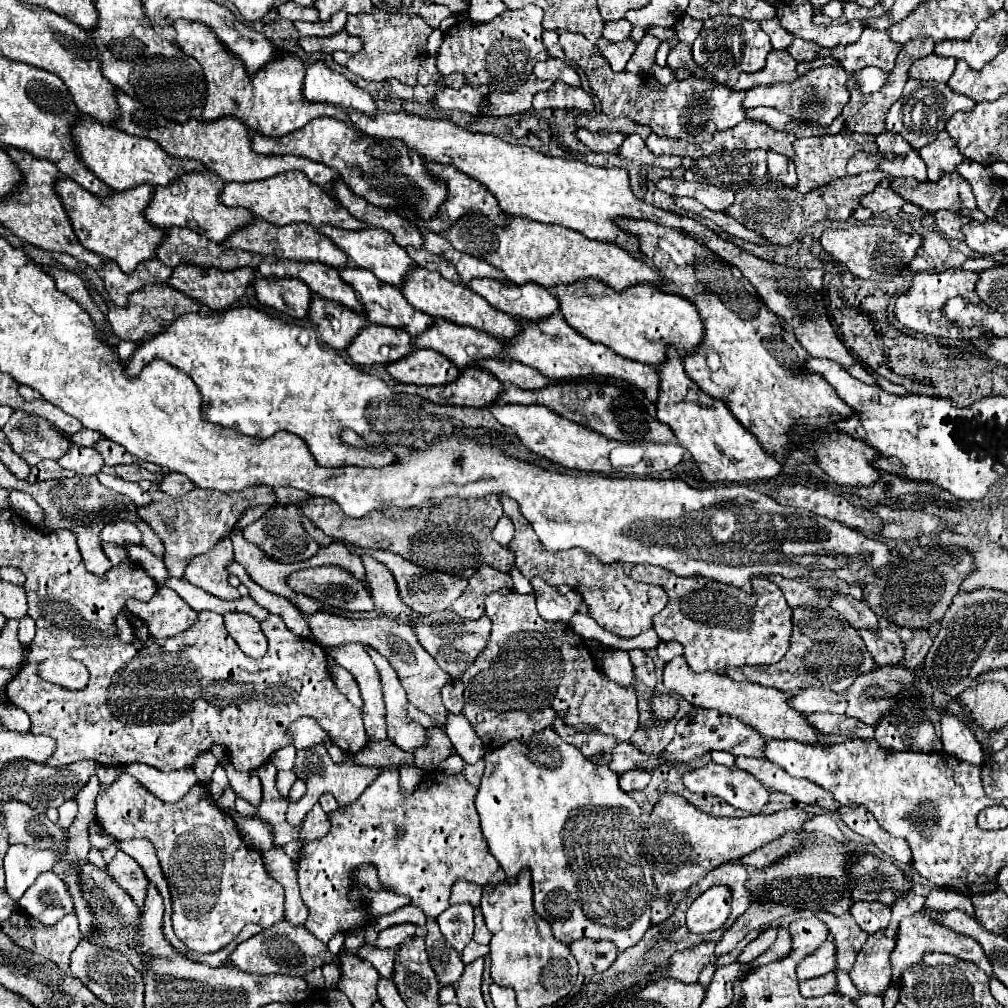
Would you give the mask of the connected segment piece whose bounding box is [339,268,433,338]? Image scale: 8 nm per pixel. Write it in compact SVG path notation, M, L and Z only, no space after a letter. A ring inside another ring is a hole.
M343 268L339 274L341 274L341 278L347 280L347 284L351 284L353 290L357 292L359 300L363 302L365 316L367 316L369 322L405 330L411 338L417 338L419 334L423 334L427 328L433 326L433 318L431 318L431 316L427 316L427 314L421 312L421 310L415 310L415 308L405 300L405 296L401 294L399 288L389 286L389 284L377 280L377 278L373 276L373 272L363 270L363 268Z

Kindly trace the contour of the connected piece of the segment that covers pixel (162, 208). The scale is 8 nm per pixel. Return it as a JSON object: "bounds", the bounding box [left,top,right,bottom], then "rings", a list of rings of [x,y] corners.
{"bounds":[145,172,253,244],"rings":[[[213,172],[179,176],[177,182],[155,188],[153,200],[145,210],[145,218],[157,228],[165,230],[173,226],[183,226],[201,236],[207,236],[209,240],[215,240],[217,244],[223,244],[223,240],[231,232],[237,232],[241,226],[249,226],[253,222],[253,214],[247,208],[227,208],[225,204],[221,204],[219,200],[221,192],[223,180]]]}

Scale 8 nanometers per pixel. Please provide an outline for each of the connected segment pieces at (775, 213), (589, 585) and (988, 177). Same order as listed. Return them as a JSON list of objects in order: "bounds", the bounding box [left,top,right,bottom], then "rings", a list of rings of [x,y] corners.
[{"bounds":[727,170,885,244],"rings":[[[873,170],[861,176],[833,180],[825,186],[801,194],[775,178],[765,176],[751,184],[741,186],[735,192],[735,202],[727,208],[727,214],[733,216],[743,226],[747,226],[749,230],[755,230],[757,234],[767,238],[771,244],[789,244],[795,238],[799,238],[799,232],[803,232],[805,228],[813,226],[819,220],[841,220],[841,222],[847,220],[859,206],[859,198],[871,192],[883,180],[885,174],[881,170]]]},{"bounds":[501,496,667,638],"rings":[[[501,496],[501,504],[503,512],[515,524],[515,538],[513,544],[509,544],[517,554],[515,566],[527,580],[539,576],[555,588],[561,584],[569,584],[573,590],[583,592],[591,618],[595,618],[595,622],[605,630],[619,634],[623,638],[631,638],[653,628],[653,616],[661,612],[667,604],[667,594],[663,588],[653,584],[639,584],[625,574],[623,566],[603,566],[593,554],[581,552],[577,548],[565,552],[547,552],[537,534],[533,532],[533,528],[529,526],[527,518],[519,512],[517,502]]]},{"bounds":[955,160,1003,218],"rings":[[[963,160],[957,168],[955,168],[973,188],[973,194],[977,198],[977,208],[993,218],[997,214],[997,208],[1001,204],[1001,188],[1003,182],[999,178],[993,176],[991,166],[987,164],[979,164],[973,160]]]}]

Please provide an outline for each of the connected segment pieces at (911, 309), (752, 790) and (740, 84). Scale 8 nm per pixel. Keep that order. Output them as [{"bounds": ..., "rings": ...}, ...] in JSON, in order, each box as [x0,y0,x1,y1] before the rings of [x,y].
[{"bounds":[895,268,981,336],"rings":[[[949,268],[949,270],[937,272],[937,274],[931,274],[931,272],[915,272],[913,274],[913,286],[905,294],[899,294],[897,296],[897,304],[895,304],[897,320],[903,326],[907,326],[907,328],[911,328],[913,332],[919,332],[919,334],[947,336],[943,332],[943,326],[949,326],[951,328],[951,324],[945,324],[945,320],[941,316],[941,308],[943,308],[945,300],[949,300],[953,296],[963,296],[965,300],[969,300],[973,304],[979,304],[981,300],[977,300],[975,282],[977,282],[977,274],[975,272],[969,272],[969,270]]]},{"bounds":[683,762,769,810],"rings":[[[713,762],[683,774],[683,784],[695,794],[717,794],[741,810],[759,810],[769,798],[767,788],[753,774],[737,766],[725,768]]]},{"bounds":[735,50,799,90],"rings":[[[772,50],[767,56],[767,66],[759,72],[741,74],[735,88],[749,90],[759,84],[777,84],[777,82],[793,82],[799,78],[795,70],[797,62],[787,50]]]}]

